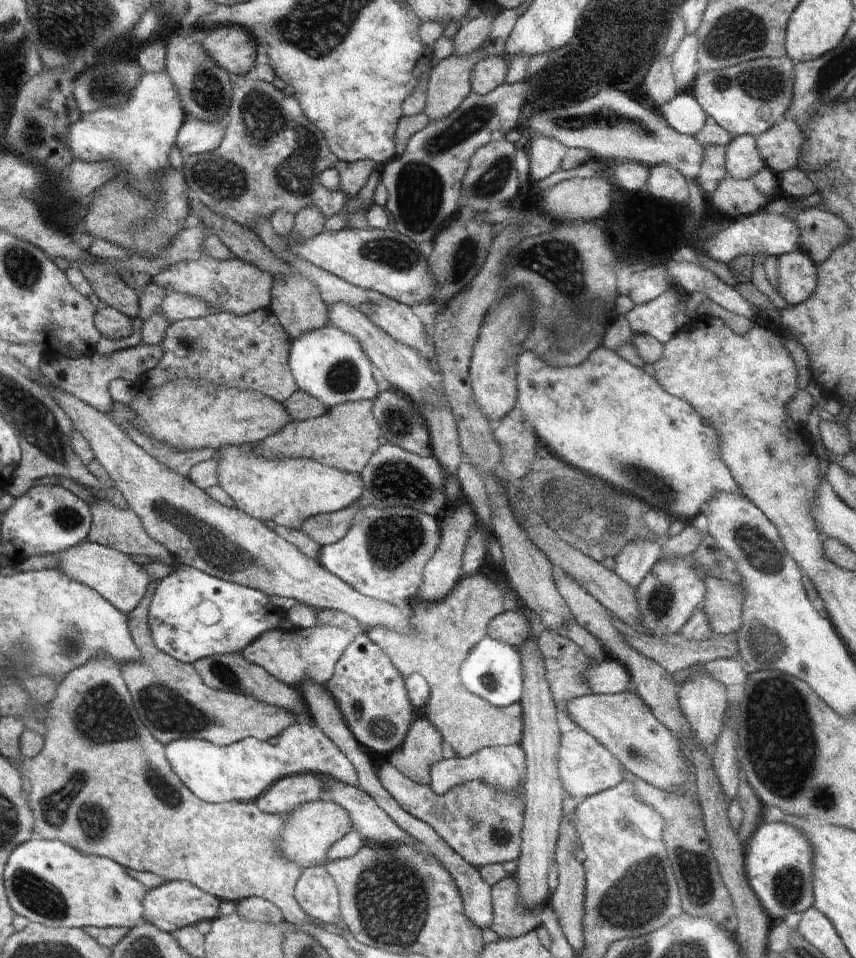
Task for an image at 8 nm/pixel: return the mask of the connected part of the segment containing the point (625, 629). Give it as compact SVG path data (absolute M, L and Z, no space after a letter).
M612 617L612 626L622 634L624 642L634 648L638 654L646 658L650 658L652 662L656 662L658 666L662 666L666 672L670 674L676 674L677 672L682 672L693 665L712 662L718 659L738 659L738 648L736 648L736 638L732 640L714 640L714 638L706 638L706 640L694 641L684 638L681 633L670 634L670 635L657 635L642 634L641 632L636 632L634 628L630 628L629 624L624 624L622 620Z

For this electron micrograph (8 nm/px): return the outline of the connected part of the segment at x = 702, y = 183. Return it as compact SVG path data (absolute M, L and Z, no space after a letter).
M705 146L702 166L698 172L696 183L705 193L711 195L718 190L718 184L728 178L726 170L726 147L724 146Z

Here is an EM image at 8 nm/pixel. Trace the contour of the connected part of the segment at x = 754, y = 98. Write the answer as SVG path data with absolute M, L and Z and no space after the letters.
M786 54L782 57L762 57L737 64L722 70L699 73L693 82L691 93L707 116L712 117L718 126L727 130L734 137L740 135L760 136L772 128L778 120L786 117L792 96L794 96L794 61Z

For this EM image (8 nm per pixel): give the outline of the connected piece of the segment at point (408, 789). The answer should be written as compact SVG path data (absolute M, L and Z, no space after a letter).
M388 761L384 762L378 769L377 775L380 784L387 790L390 796L414 818L424 821L438 836L459 854L468 864L473 867L484 868L491 864L504 864L518 860L520 856L520 845L523 827L523 812L525 792L523 786L516 786L512 790L506 790L502 794L498 789L480 781L468 781L460 787L450 788L446 794L436 794L430 785L421 785L406 778L400 770L396 770Z

